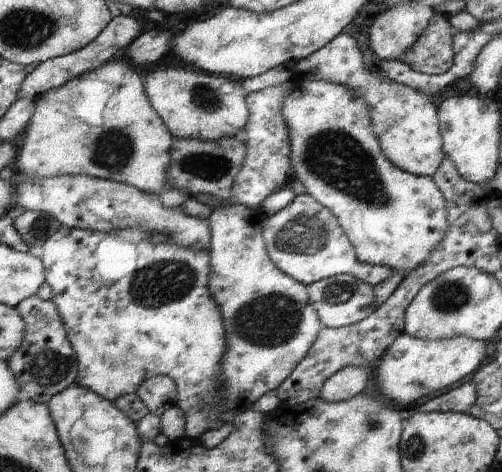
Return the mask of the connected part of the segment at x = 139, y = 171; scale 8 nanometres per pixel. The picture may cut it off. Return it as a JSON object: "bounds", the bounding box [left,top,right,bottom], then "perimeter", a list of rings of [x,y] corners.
{"bounds":[17,55,198,209],"perimeter":[[[121,55],[112,58],[90,73],[82,73],[80,77],[70,79],[66,85],[58,89],[50,89],[39,96],[38,101],[34,102],[34,113],[25,130],[23,148],[20,149],[17,157],[18,179],[23,182],[30,177],[44,179],[84,174],[126,183],[148,194],[157,195],[162,205],[166,205],[168,209],[181,207],[188,199],[196,199],[198,195],[190,195],[170,185],[170,177],[166,173],[170,169],[170,149],[173,148],[174,137],[166,129],[158,113],[152,109],[144,93],[142,78],[138,68]]]}

